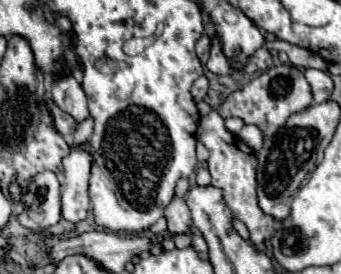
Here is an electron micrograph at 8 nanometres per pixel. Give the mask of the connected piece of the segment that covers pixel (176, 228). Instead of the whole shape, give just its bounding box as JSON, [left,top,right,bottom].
[165,197,191,235]

